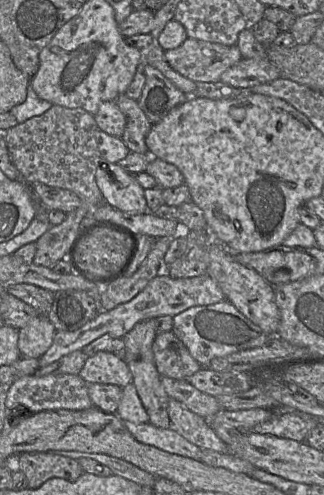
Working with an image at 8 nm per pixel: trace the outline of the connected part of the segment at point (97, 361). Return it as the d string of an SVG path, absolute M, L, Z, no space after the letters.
M105 351L89 356L79 375L87 384L112 384L121 388L133 381L128 364L121 357Z

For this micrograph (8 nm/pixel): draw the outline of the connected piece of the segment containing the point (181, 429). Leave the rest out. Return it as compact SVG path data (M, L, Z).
M169 398L168 414L170 429L176 431L201 449L219 453L231 453L229 446L221 440L206 419L187 409L179 401Z

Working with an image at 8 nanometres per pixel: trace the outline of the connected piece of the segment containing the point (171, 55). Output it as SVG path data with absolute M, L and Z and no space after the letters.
M190 37L179 47L165 50L164 57L175 71L194 82L218 82L223 72L243 59L237 44L226 46Z

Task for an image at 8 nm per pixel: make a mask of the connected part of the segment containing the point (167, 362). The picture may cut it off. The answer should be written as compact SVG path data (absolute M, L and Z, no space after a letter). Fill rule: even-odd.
M172 330L157 334L152 349L161 376L186 380L202 368Z

